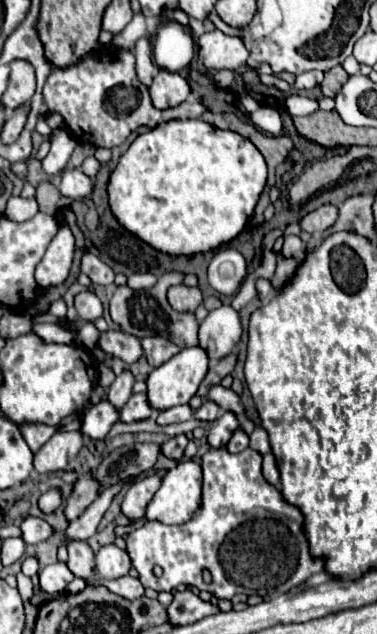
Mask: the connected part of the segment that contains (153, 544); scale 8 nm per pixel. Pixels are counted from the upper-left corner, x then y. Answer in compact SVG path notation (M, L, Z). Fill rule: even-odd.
M211 448L211 450L207 450L207 452L203 454L201 466L203 466L203 502L201 502L199 512L197 512L189 522L177 524L177 526L167 526L167 524L161 524L161 522L143 522L141 528L137 528L135 532L131 532L131 534L127 536L127 552L129 552L131 560L133 560L135 570L139 572L139 580L141 580L141 584L143 584L145 588L153 588L153 590L157 590L157 592L161 592L161 590L171 592L173 588L177 588L177 586L183 584L183 586L195 586L195 588L199 588L199 590L209 590L209 592L215 594L217 598L227 598L227 600L231 600L235 594L247 594L247 596L259 594L259 596L265 598L265 596L271 596L273 592L275 592L275 594L285 594L285 592L289 592L293 586L305 582L311 574L323 570L323 562L321 562L319 558L315 560L315 558L309 554L309 542L307 542L307 538L305 538L305 560L299 560L299 538L303 538L303 514L299 512L299 508L287 504L287 502L283 500L281 492L279 492L275 486L271 486L271 484L263 478L263 474L261 474L261 454L259 454L259 452L247 448L247 450L239 452L239 454L229 454L225 448ZM153 566L161 566L161 568L163 568L163 576L161 576L161 578L153 576ZM203 570L209 570L209 572L211 572L211 578L213 578L211 586L203 582Z

